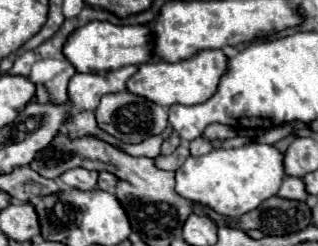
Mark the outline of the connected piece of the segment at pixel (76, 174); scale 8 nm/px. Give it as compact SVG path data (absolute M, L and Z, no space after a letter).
M75 168L67 170L65 174L61 174L61 180L73 188L79 190L99 190L97 186L98 172L89 171L83 168Z

